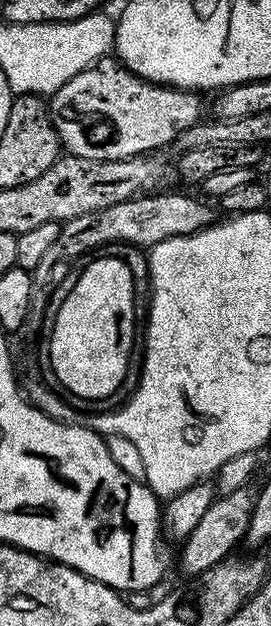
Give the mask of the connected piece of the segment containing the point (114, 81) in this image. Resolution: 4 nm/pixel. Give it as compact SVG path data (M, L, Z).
M109 55L78 71L74 79L62 83L62 87L58 87L58 91L51 94L48 110L65 154L82 159L117 161L127 157L155 154L160 151L156 149L170 144L175 137L182 136L200 117L200 101L196 97L199 96L195 92L186 89L145 81L120 64L115 56Z

